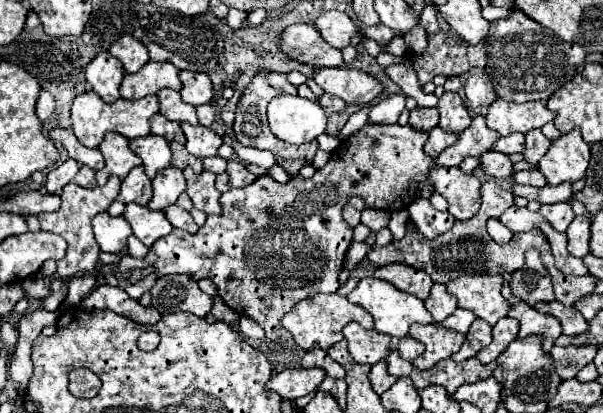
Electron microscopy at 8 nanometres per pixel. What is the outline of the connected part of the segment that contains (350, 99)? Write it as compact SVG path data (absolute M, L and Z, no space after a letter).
M315 68L315 82L347 104L369 104L383 92L383 84L359 68Z

